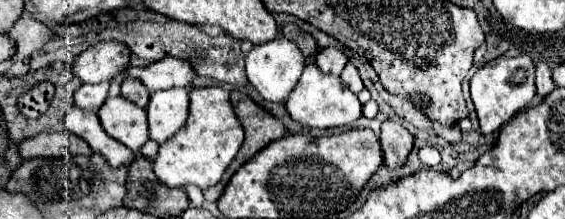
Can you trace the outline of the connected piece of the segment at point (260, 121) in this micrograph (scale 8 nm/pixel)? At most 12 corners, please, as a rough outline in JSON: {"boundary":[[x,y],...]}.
{"boundary":[[230,92],[246,130],[236,160],[216,186],[204,190],[210,202],[226,188],[244,162],[282,138],[286,126],[250,96]]}

